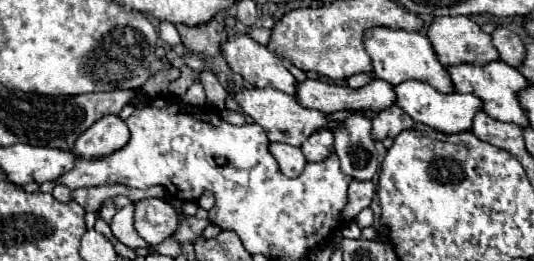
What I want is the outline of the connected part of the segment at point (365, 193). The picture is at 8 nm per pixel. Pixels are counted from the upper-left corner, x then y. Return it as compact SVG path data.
M353 180L349 184L349 204L343 210L343 216L347 220L355 218L363 208L367 208L371 204L373 194L375 194L375 184L371 180L367 180L367 182Z

